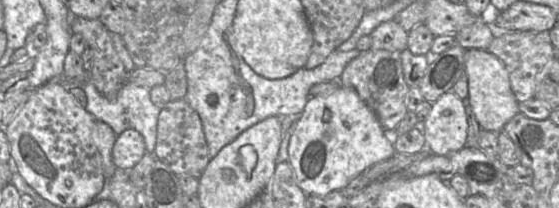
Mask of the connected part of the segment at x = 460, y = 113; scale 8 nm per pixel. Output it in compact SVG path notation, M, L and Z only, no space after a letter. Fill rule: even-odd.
M453 91L443 94L430 110L422 131L425 149L434 155L448 155L467 146L468 118L465 102Z

